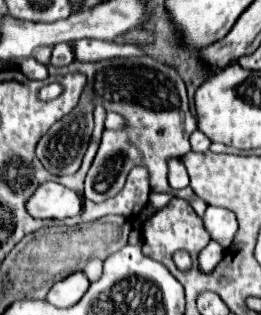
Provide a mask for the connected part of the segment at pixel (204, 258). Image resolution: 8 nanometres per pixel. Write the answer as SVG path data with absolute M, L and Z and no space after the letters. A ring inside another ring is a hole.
M210 240L210 244L200 252L200 256L198 256L198 266L200 266L200 270L202 272L210 272L220 260L222 260L222 256L225 254L225 249L220 246L214 240Z

